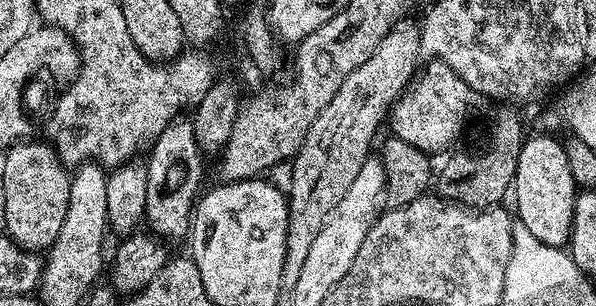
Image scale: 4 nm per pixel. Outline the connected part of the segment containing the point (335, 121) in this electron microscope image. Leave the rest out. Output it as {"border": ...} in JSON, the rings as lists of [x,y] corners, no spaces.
{"border":[[[410,17],[401,19],[388,37],[376,45],[372,57],[368,57],[360,69],[352,69],[352,73],[348,73],[344,85],[340,85],[340,93],[336,93],[336,97],[316,117],[293,160],[290,191],[288,187],[290,233],[286,238],[286,271],[282,275],[282,282],[287,288],[293,289],[296,285],[300,269],[304,269],[308,249],[312,249],[312,243],[320,237],[326,220],[334,214],[348,189],[352,189],[352,181],[356,181],[360,165],[371,158],[370,146],[378,130],[383,129],[391,107],[419,70],[418,55],[423,54],[422,29],[412,20]]]}

